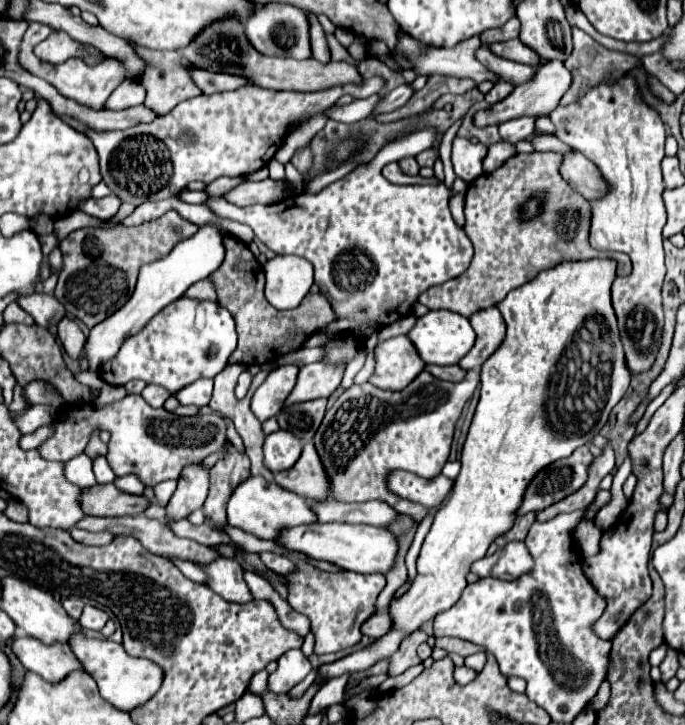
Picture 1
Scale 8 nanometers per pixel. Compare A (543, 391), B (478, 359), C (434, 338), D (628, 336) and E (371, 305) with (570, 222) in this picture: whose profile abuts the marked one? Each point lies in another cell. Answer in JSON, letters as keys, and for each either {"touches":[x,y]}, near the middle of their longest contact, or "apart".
{"A":{"touches":[549,268]},"B":{"touches":[482,310]},"C":{"touches":[451,311]},"D":{"touches":[589,232]},"E":{"touches":[459,274]}}

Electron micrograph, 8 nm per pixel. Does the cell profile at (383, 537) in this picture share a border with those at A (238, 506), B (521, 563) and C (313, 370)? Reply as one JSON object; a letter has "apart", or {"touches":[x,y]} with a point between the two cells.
{"A":{"touches":[294,526]},"B":"apart","C":"apart"}

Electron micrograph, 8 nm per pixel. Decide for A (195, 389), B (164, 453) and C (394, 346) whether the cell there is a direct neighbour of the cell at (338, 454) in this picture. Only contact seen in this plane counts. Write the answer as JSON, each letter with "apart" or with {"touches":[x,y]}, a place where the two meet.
{"A":"apart","B":"apart","C":{"touches":[396,390]}}

